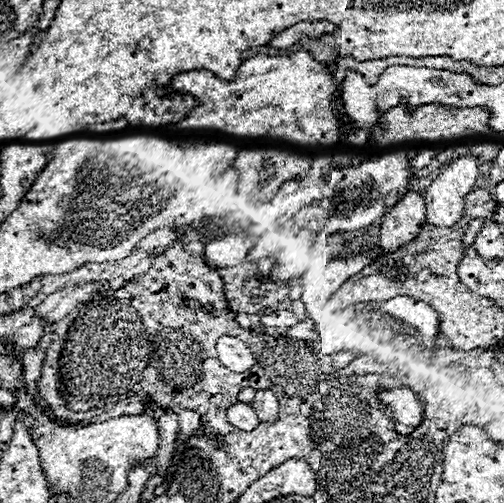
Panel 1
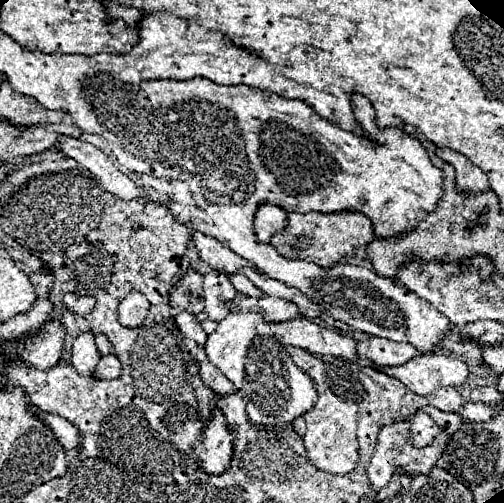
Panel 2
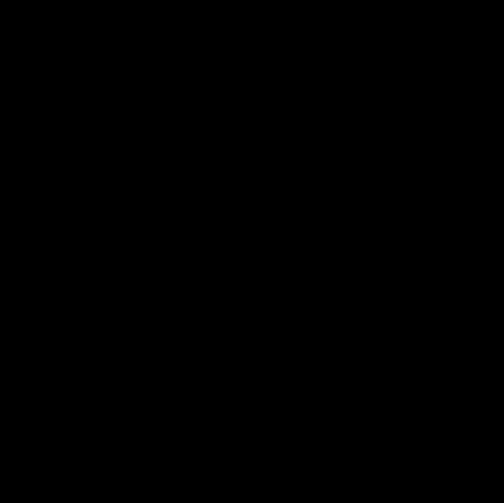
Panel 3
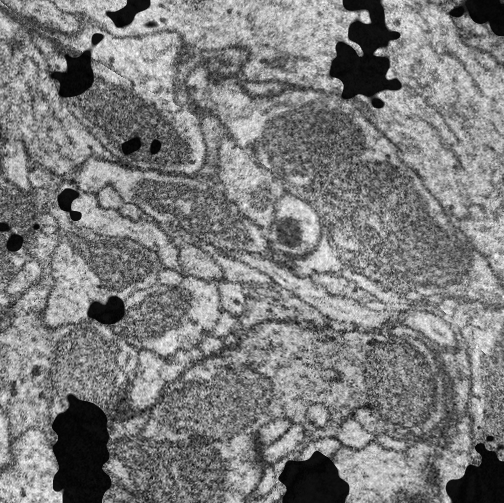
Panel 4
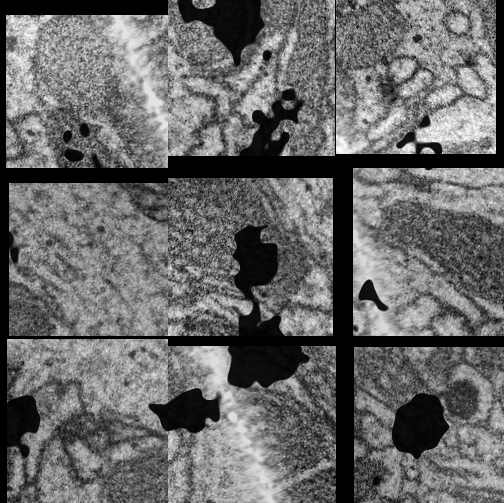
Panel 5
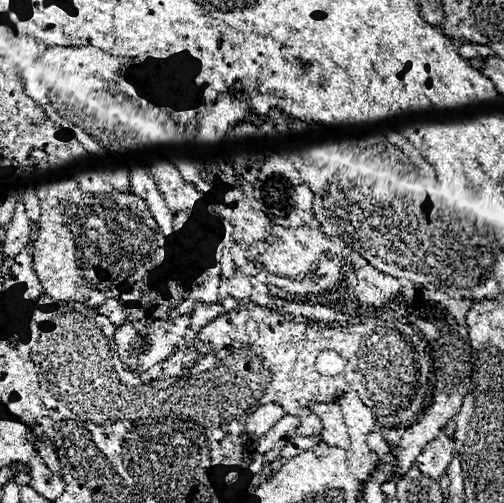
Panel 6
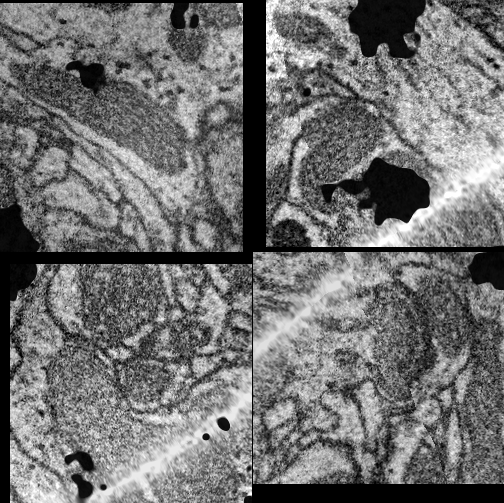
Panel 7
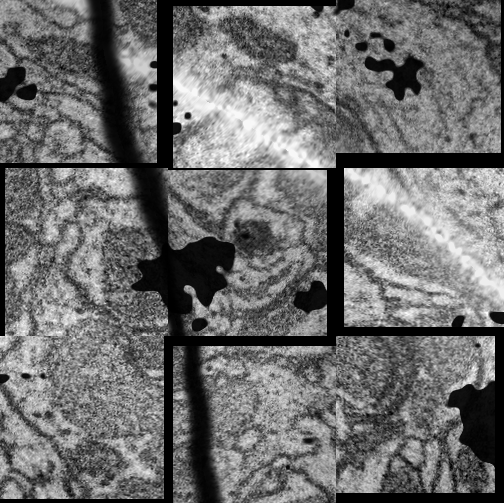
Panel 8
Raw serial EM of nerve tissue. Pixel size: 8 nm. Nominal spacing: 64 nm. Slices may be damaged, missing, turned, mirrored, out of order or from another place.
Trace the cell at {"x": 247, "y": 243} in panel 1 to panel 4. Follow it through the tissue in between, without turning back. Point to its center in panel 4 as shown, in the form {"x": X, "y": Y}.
{"x": 234, "y": 271}

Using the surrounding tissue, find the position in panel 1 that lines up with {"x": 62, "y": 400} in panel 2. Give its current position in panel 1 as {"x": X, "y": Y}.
{"x": 259, "y": 461}

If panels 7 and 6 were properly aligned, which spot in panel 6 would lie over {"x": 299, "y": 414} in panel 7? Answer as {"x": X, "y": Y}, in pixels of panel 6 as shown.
{"x": 285, "y": 422}

